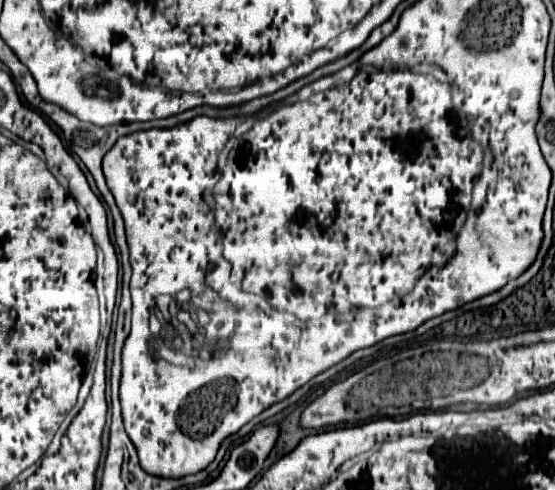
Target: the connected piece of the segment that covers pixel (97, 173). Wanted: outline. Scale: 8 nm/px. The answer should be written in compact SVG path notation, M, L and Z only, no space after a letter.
M27 101L27 103L31 103L37 111L45 113L51 121L55 121L55 123L61 127L61 131L63 131L63 137L65 137L65 141L67 141L69 151L71 151L71 153L75 153L75 155L77 155L77 157L79 157L79 159L87 165L89 173L93 175L93 179L95 179L95 183L97 183L97 187L99 187L99 191L101 191L101 195L111 195L111 193L109 193L109 189L105 187L105 179L103 179L103 171L101 171L101 159L103 159L103 155L105 155L105 153L113 147L113 143L115 143L119 137L129 135L129 133L135 133L135 131L139 131L139 129L151 129L151 127L165 129L165 127L175 127L175 125L179 125L179 123L183 123L183 121L187 121L187 119L189 119L187 115L179 115L179 117L169 117L167 121L149 121L149 123L127 123L127 125L97 127L97 125L91 125L91 123L83 123L83 121L79 121L75 115L71 115L71 113L63 111L61 107L53 105L53 103L45 103L45 101Z

